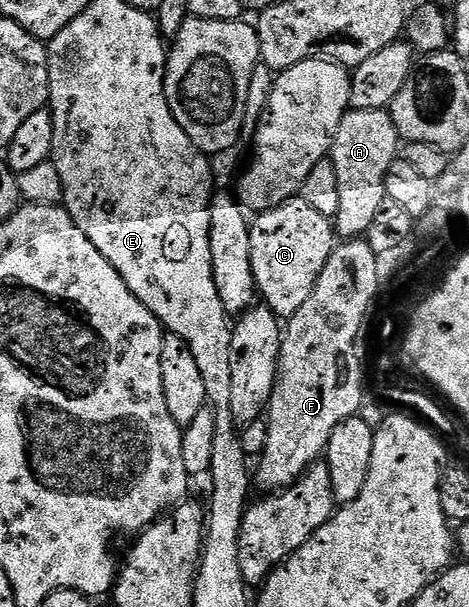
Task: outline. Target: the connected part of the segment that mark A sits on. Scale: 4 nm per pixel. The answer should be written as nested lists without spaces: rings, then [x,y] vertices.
[[[350,109],[346,112],[340,127],[334,132],[334,144],[328,154],[336,167],[336,179],[340,179],[340,211],[332,218],[339,238],[365,238],[380,203],[387,200],[388,167],[392,167],[399,153],[400,138],[386,109]]]

